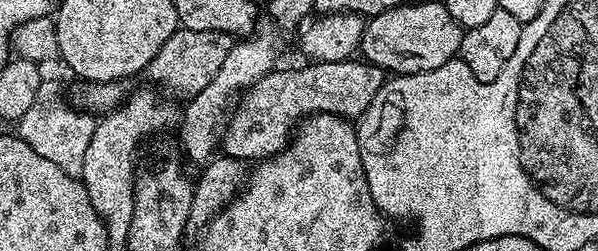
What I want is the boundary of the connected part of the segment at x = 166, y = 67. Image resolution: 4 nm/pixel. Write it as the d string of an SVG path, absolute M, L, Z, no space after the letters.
M180 27L170 36L168 43L156 51L156 59L152 59L152 63L144 70L145 76L150 76L155 81L153 84L171 98L192 98L204 91L208 83L212 83L228 51L232 51L234 42L235 38L224 31L192 31Z

